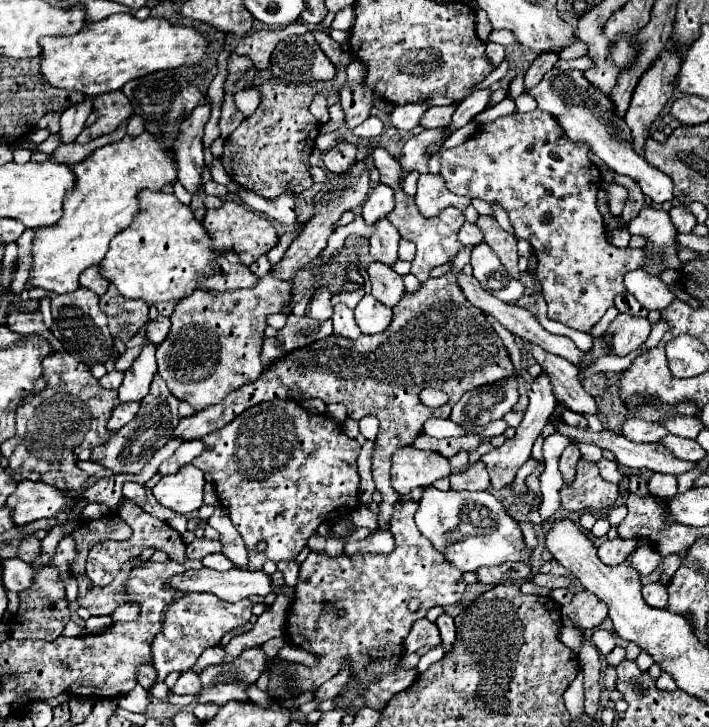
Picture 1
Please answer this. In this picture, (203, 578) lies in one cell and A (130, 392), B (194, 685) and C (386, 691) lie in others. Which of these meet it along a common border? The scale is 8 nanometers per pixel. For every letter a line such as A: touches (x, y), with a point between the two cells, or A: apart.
A: apart
B: apart
C: touches (295, 595)

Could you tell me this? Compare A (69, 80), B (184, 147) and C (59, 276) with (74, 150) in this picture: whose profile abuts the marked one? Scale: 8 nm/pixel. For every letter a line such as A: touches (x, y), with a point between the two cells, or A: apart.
A: apart
B: apart
C: touches (99, 147)

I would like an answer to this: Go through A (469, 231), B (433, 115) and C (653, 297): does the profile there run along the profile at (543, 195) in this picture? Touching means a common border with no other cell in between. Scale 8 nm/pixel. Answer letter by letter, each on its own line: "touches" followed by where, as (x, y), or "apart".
A: apart
B: apart
C: touches (628, 272)

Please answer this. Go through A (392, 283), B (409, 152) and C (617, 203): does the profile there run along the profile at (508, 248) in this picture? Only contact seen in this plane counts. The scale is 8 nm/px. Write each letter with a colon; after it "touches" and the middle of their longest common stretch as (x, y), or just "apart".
A: apart
B: apart
C: apart

